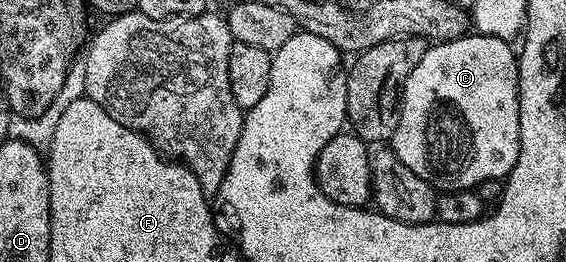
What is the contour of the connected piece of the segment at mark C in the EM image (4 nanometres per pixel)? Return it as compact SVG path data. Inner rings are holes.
M476 31L450 41L438 41L430 44L425 50L423 59L419 59L419 63L415 63L411 75L405 80L405 88L401 90L401 114L391 138L391 148L398 159L409 167L415 175L438 191L473 189L484 181L508 177L519 159L519 131L521 128L519 127L519 95L517 94L517 59L518 54L510 42L498 37L488 37Z

